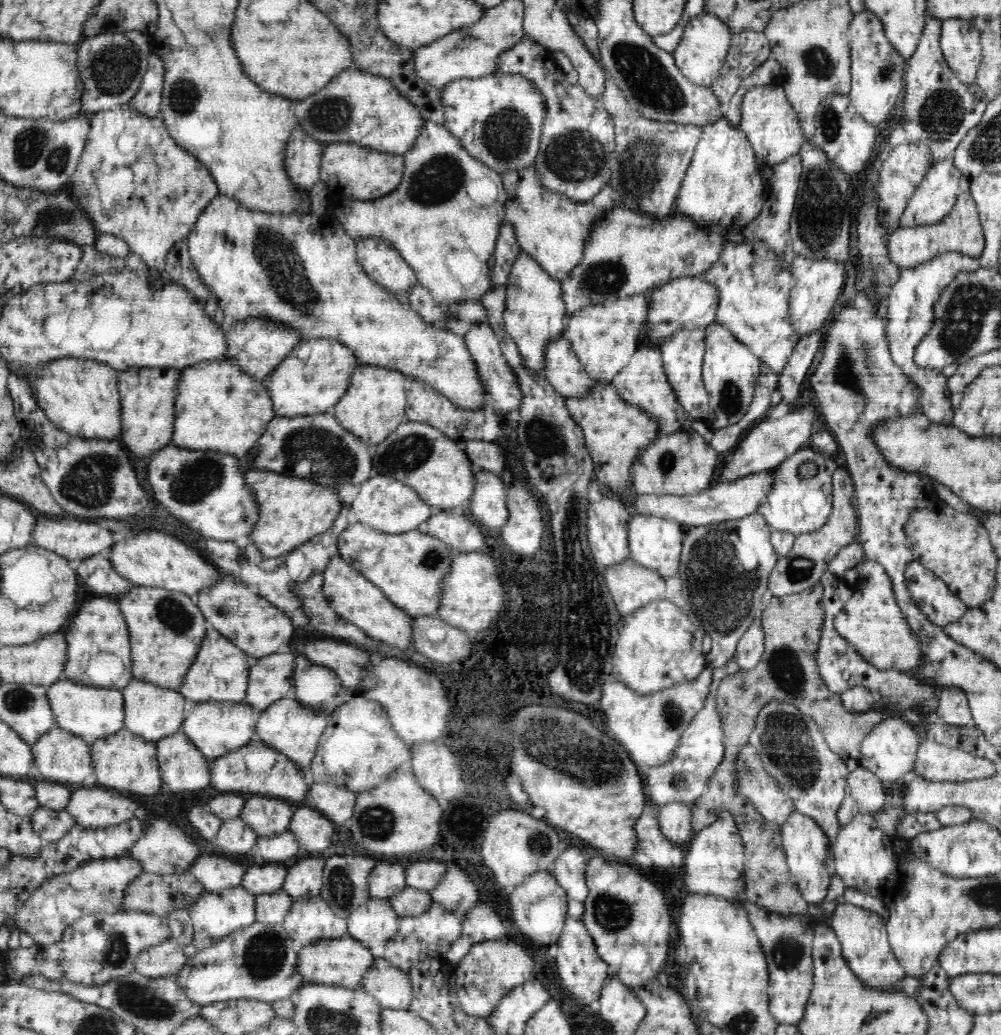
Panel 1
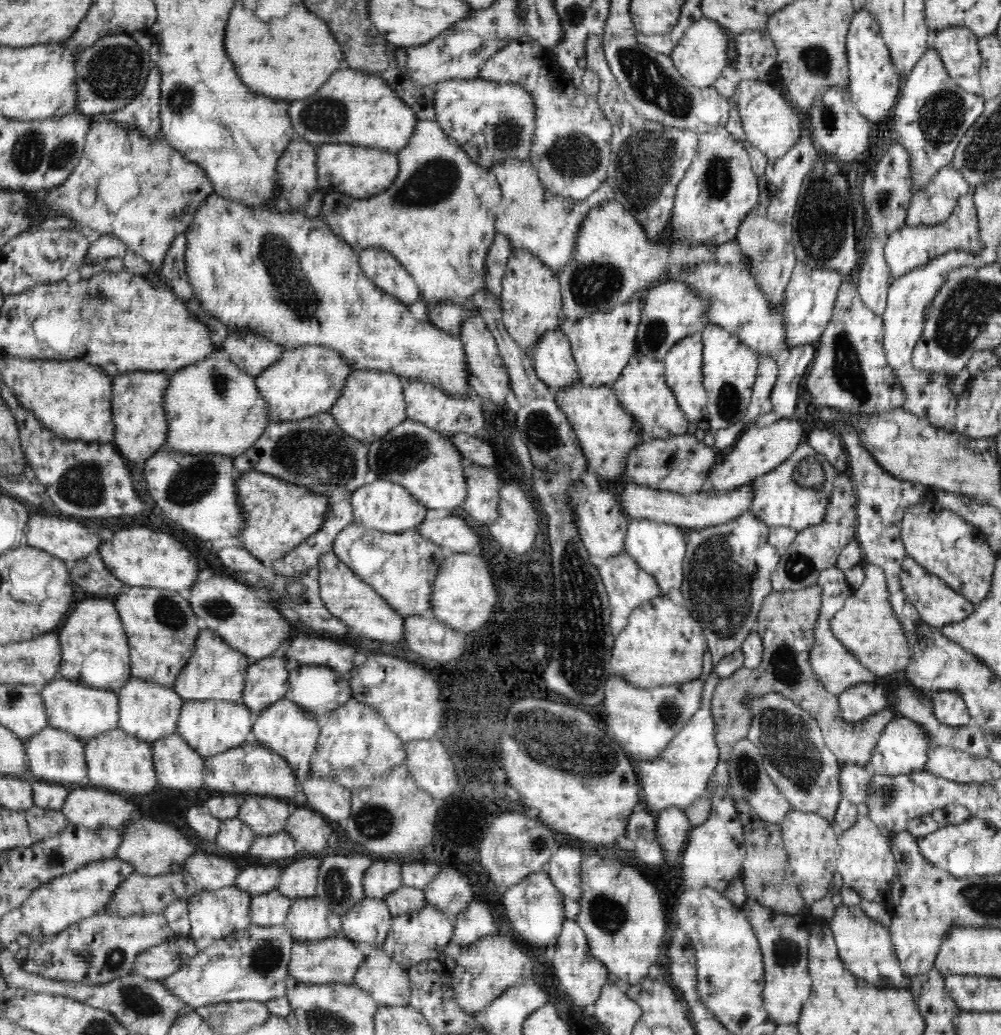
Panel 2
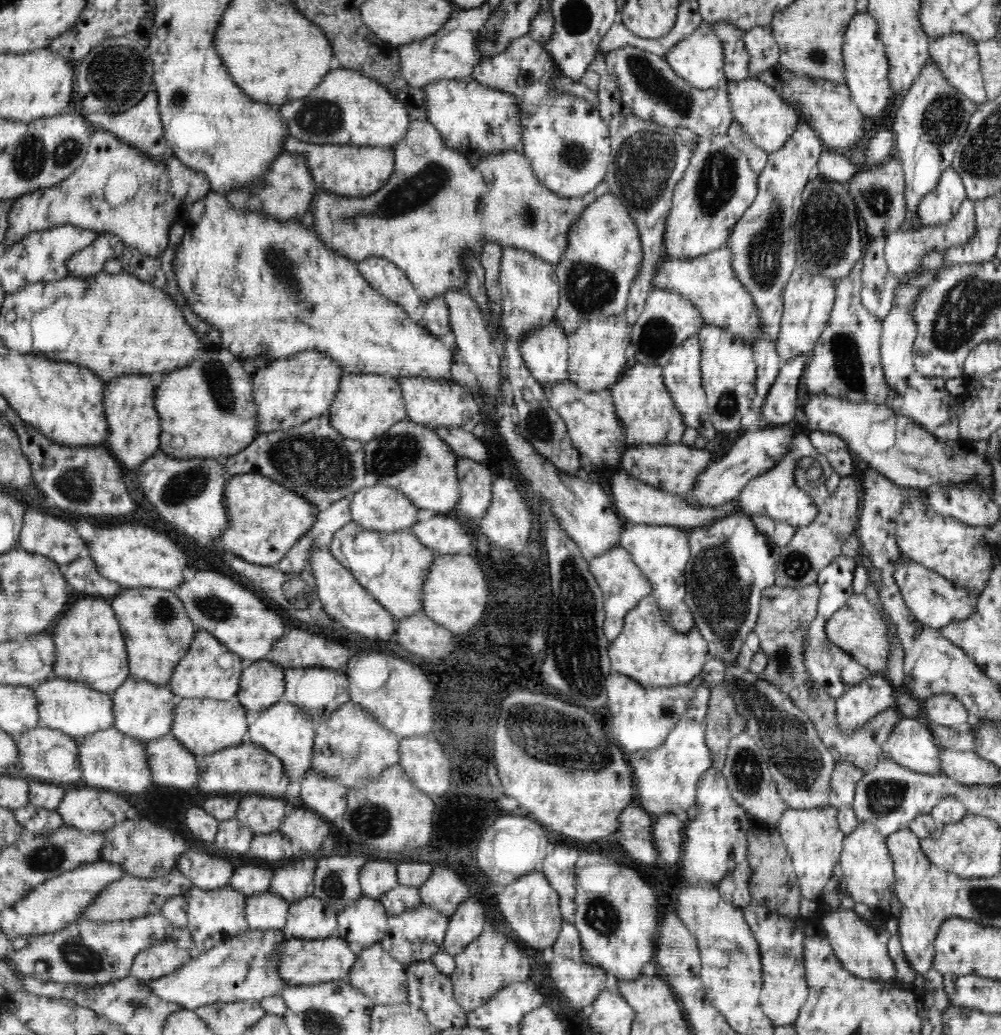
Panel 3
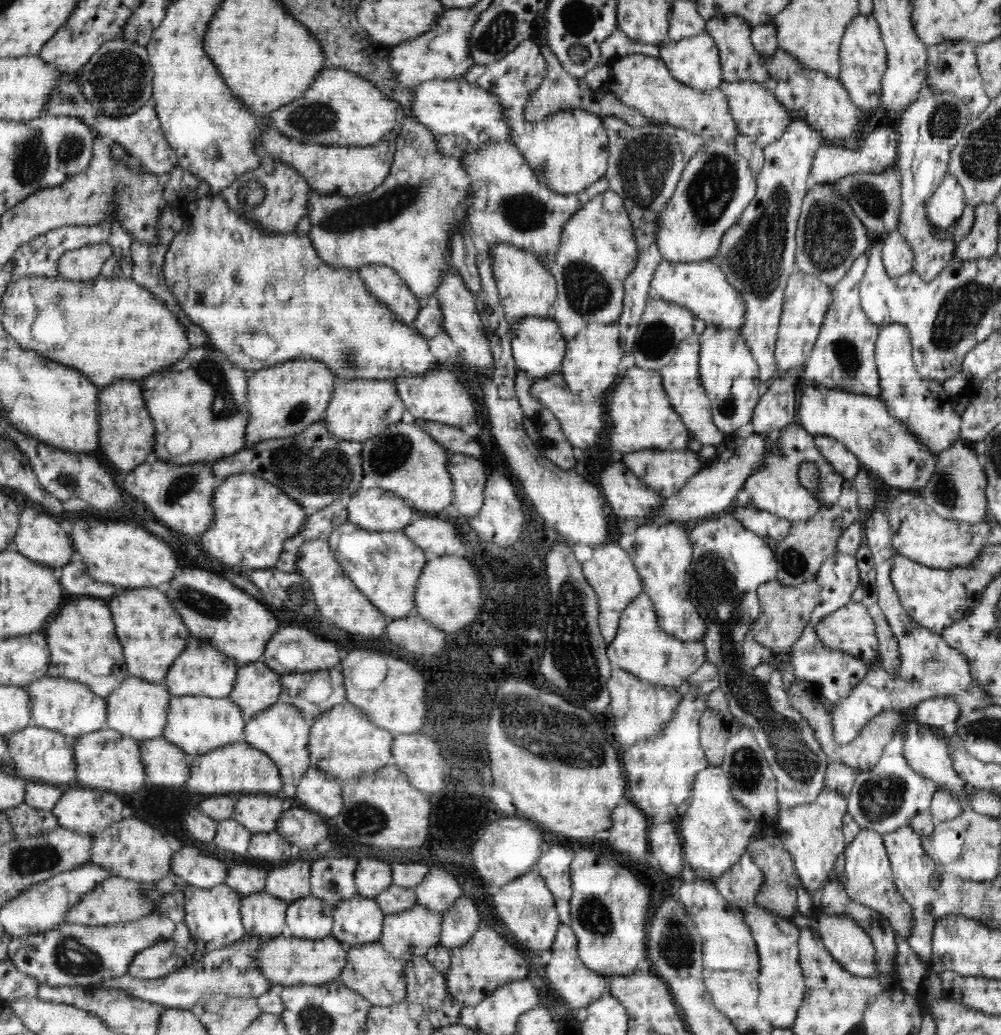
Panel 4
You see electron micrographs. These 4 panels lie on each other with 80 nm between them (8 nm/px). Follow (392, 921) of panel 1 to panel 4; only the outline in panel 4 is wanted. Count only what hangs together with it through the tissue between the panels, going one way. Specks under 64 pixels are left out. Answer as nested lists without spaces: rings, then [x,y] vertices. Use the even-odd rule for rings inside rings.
[[[358,894],[337,907],[333,910],[332,936],[342,942],[346,951],[380,940],[385,916],[375,899]]]

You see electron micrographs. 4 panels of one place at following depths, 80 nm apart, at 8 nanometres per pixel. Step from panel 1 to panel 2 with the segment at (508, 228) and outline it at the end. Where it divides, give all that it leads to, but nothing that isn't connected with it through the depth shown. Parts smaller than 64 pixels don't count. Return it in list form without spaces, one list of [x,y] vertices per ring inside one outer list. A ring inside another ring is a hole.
[[[495,234],[486,258],[486,290],[498,299],[501,299],[502,281],[506,276],[513,250],[514,246],[505,234]]]

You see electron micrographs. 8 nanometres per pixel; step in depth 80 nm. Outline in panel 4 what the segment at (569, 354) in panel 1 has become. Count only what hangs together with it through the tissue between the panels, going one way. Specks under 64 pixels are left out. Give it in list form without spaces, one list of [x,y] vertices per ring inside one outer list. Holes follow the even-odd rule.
[[[528,317],[510,329],[513,357],[517,368],[524,370],[532,379],[549,377],[560,373],[565,357],[567,339],[562,335],[558,324],[552,319]]]

